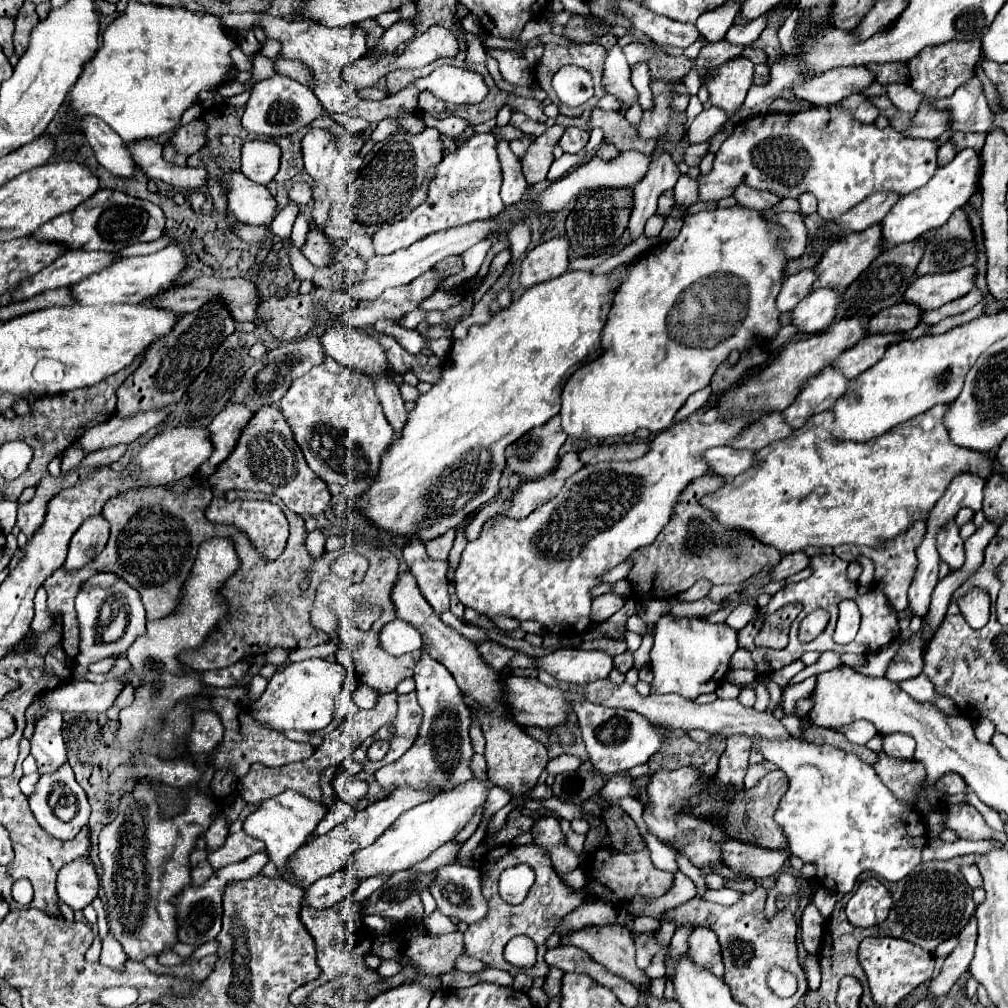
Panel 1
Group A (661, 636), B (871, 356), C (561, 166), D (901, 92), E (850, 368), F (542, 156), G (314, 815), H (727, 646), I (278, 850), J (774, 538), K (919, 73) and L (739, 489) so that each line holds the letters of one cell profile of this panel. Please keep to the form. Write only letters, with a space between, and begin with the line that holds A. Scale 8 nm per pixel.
A H
B E
C
D
F
G I
J L
K

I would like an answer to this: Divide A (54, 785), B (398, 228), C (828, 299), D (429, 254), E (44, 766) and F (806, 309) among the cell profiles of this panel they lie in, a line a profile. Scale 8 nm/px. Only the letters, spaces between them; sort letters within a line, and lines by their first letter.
A
B
C F
D
E

